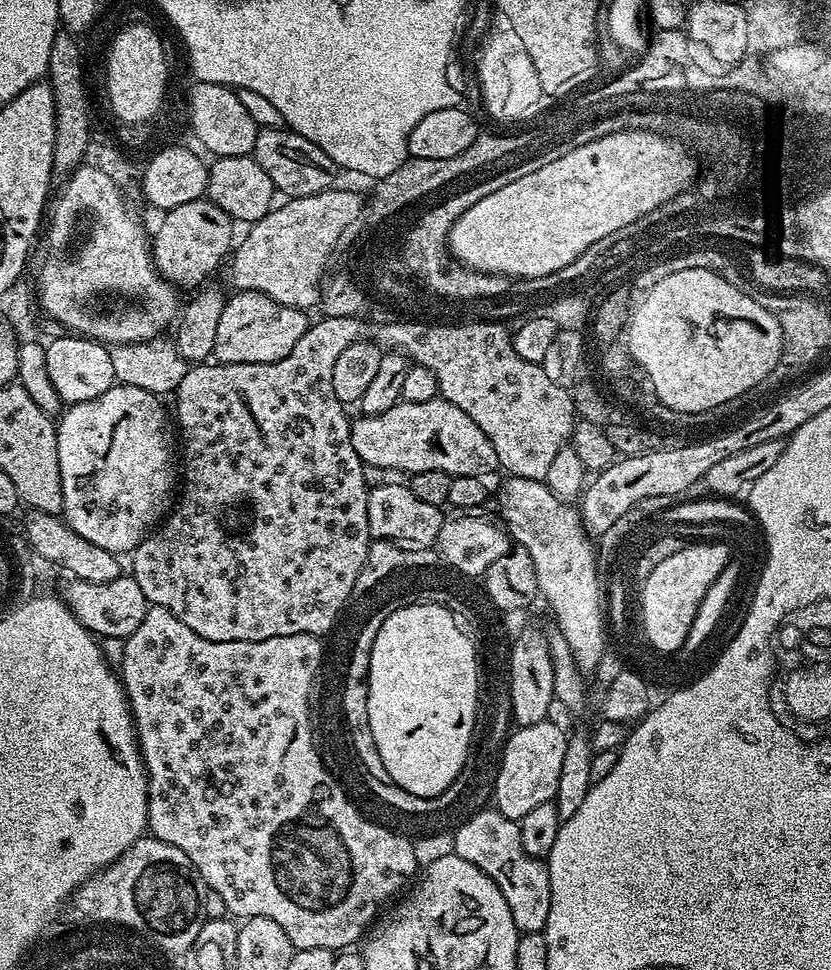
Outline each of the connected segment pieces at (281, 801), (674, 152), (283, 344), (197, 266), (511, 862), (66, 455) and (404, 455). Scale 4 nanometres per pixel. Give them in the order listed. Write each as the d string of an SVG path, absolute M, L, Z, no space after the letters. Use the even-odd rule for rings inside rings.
M152 606L149 607L146 618L142 618L142 626L138 626L134 634L126 637L122 647L124 653L120 656L118 675L123 683L124 693L128 695L128 705L132 708L132 723L136 725L136 738L140 745L140 756L148 772L148 832L162 842L170 842L170 846L178 846L178 850L182 850L182 854L190 858L205 885L222 897L227 911L233 917L271 918L272 921L278 922L278 926L282 926L282 930L286 930L286 938L290 938L292 947L296 950L344 950L355 945L352 943L360 935L361 939L369 931L373 921L381 915L382 909L389 903L387 900L408 879L411 881L417 875L418 869L414 866L408 844L360 819L345 803L344 796L337 791L332 780L321 771L320 764L317 764L317 758L313 755L312 744L308 740L314 733L309 720L308 700L313 696L314 687L309 681L313 669L317 669L320 660L325 659L326 648L321 637L290 634L254 642L210 642L194 634L190 626L178 622L178 618L170 614L170 610Z
M624 129L614 134L606 134L605 137L595 138L584 146L578 146L554 162L547 163L545 167L535 170L523 178L515 179L508 183L502 190L489 194L466 210L458 220L453 223L447 239L447 245L451 255L465 267L474 271L489 272L494 275L515 278L518 280L536 280L546 275L552 275L555 271L573 266L579 256L585 255L593 246L599 245L601 240L614 237L615 232L623 233L626 228L634 225L638 218L649 214L650 211L663 203L670 202L679 192L684 192L693 187L697 179L696 164L688 157L687 143L680 141L674 135L663 132L648 132L646 129Z
M237 291L224 301L218 335L214 338L212 356L221 364L238 362L278 362L298 346L298 338L306 334L309 313L303 308L291 308L274 302L261 292Z
M201 198L194 202L182 202L182 206L169 208L161 216L164 217L161 218L160 225L156 228L156 236L154 232L150 240L152 245L152 260L156 264L156 269L160 272L161 279L177 289L197 289L207 281L204 279L223 260L225 263L226 257L233 251L234 239L232 240L232 227L234 227L234 221L232 217L226 214L226 210L222 210L216 203L207 198Z
M504 815L478 816L470 825L462 824L452 838L455 855L474 862L502 890L517 932L543 932L550 918L550 874L544 860L536 860L522 846L519 823Z
M117 382L98 397L73 403L67 410L56 424L64 499L62 519L102 550L131 553L165 519L174 500L172 483L177 483L178 472L172 469L172 448L168 445L169 413L164 411L159 395Z
M442 398L430 402L410 402L401 399L399 404L390 406L382 414L366 416L357 415L352 424L352 433L346 436L347 443L352 445L358 458L369 469L393 468L396 472L411 474L422 470L442 470L447 476L476 476L488 478L492 471L500 468L498 454L494 454L494 446L490 446L490 438L478 430L478 422L470 418L470 414L462 414L458 406L446 402Z

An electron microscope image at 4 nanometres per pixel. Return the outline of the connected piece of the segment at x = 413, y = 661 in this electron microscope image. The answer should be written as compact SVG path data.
M412 604L405 608L396 609L378 630L374 639L373 648L369 651L368 677L366 679L366 711L373 740L377 744L378 754L381 755L383 766L387 774L402 790L411 788L414 792L429 793L439 792L441 788L452 779L456 769L461 768L466 762L468 747L471 744L471 734L475 726L476 696L479 694L479 674L476 668L476 652L473 641L466 638L461 621L457 619L449 608L436 604Z

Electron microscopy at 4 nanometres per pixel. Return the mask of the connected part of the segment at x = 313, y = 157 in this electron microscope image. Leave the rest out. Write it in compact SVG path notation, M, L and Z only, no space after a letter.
M287 127L261 128L252 153L253 159L266 170L272 184L283 197L309 197L335 185L338 169L333 160L309 139L302 138Z

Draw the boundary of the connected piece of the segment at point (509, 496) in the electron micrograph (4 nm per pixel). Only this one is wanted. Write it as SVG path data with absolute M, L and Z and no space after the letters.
M513 476L505 479L504 489L500 492L500 516L509 537L519 547L530 554L534 562L534 574L539 595L544 596L550 611L556 615L555 627L564 635L570 650L574 654L576 667L581 670L596 668L604 656L604 628L606 632L606 616L600 613L602 606L602 576L596 573L598 568L597 553L593 541L584 528L584 520L579 511L569 501L560 500L543 480L527 480Z

